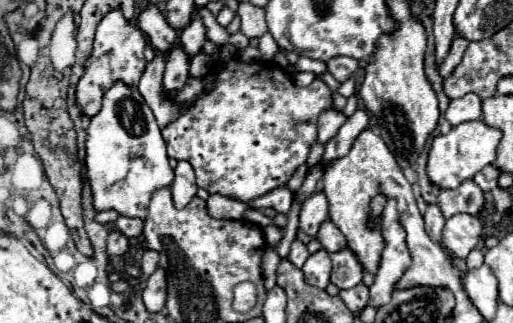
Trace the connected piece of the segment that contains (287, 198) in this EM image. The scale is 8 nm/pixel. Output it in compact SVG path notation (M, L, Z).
M281 187L281 189L273 189L273 193L267 193L265 197L257 197L257 201L249 201L247 207L249 209L267 209L267 207L271 207L277 213L287 215L289 209L291 209L291 203L293 203L293 193L287 187Z

